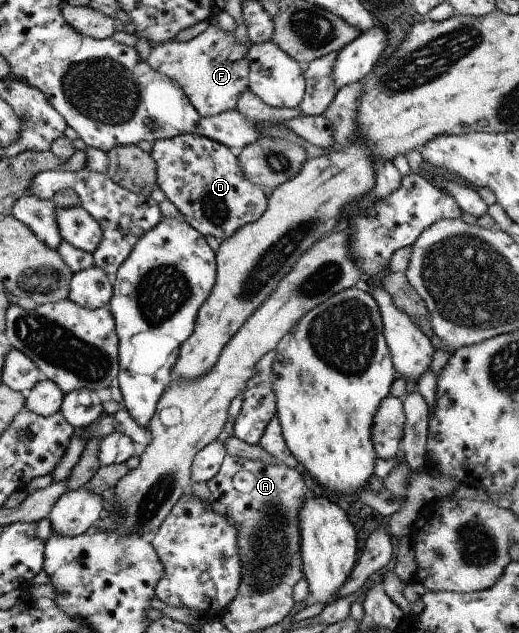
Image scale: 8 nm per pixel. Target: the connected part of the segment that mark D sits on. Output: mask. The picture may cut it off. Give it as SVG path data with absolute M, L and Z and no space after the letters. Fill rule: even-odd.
M180 134L154 141L149 154L156 164L157 188L161 189L166 199L173 202L184 215L185 222L203 236L212 235L220 241L228 239L240 227L256 221L266 211L269 197L266 197L266 192L258 185L252 185L252 182L244 177L244 173L240 171L238 156L234 155L227 145L201 135Z

